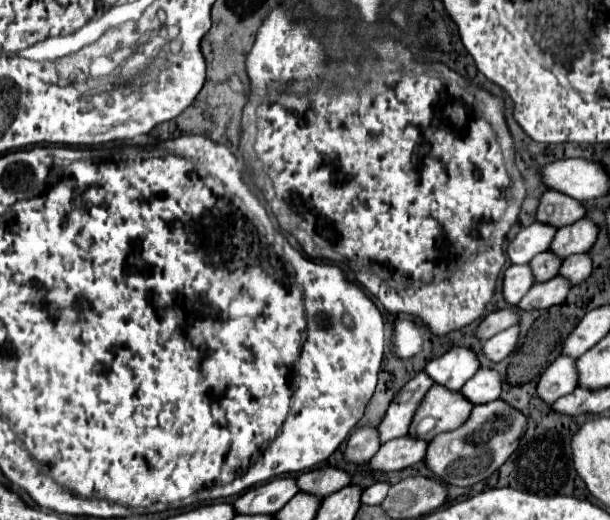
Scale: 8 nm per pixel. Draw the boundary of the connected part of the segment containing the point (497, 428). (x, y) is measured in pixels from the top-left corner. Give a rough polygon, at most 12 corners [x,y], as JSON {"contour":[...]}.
{"contour":[[502,400],[428,444],[424,466],[472,486],[518,448],[526,418]]}

